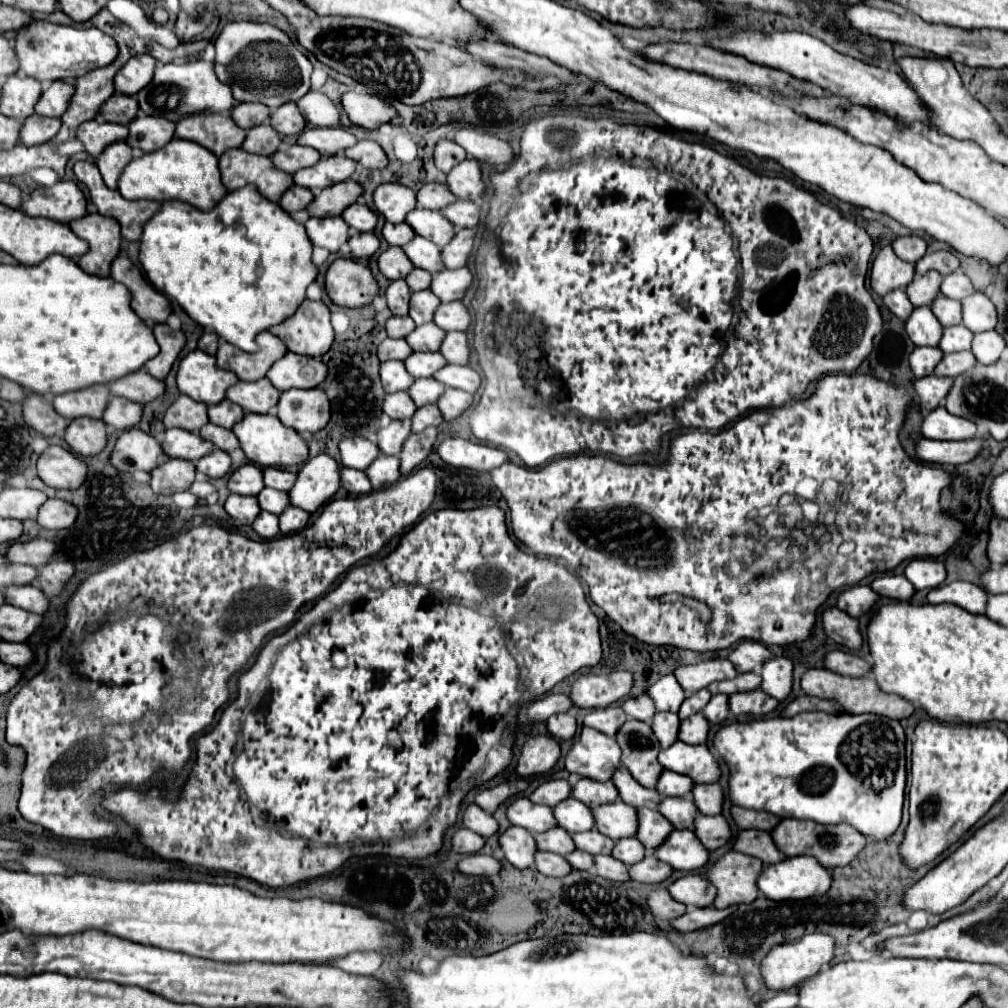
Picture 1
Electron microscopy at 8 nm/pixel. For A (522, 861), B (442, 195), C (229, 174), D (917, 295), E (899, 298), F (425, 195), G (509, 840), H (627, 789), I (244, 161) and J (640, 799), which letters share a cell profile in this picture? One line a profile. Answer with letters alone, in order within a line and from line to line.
A G
B F
C I
D
E
H J

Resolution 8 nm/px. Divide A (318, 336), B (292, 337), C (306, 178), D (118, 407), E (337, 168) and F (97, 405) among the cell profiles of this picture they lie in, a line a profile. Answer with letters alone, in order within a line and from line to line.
A B
C E
D
F

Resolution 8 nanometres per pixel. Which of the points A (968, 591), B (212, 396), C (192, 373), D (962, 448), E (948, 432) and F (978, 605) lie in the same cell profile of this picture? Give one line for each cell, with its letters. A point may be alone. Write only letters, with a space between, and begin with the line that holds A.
A F
B C
D
E

